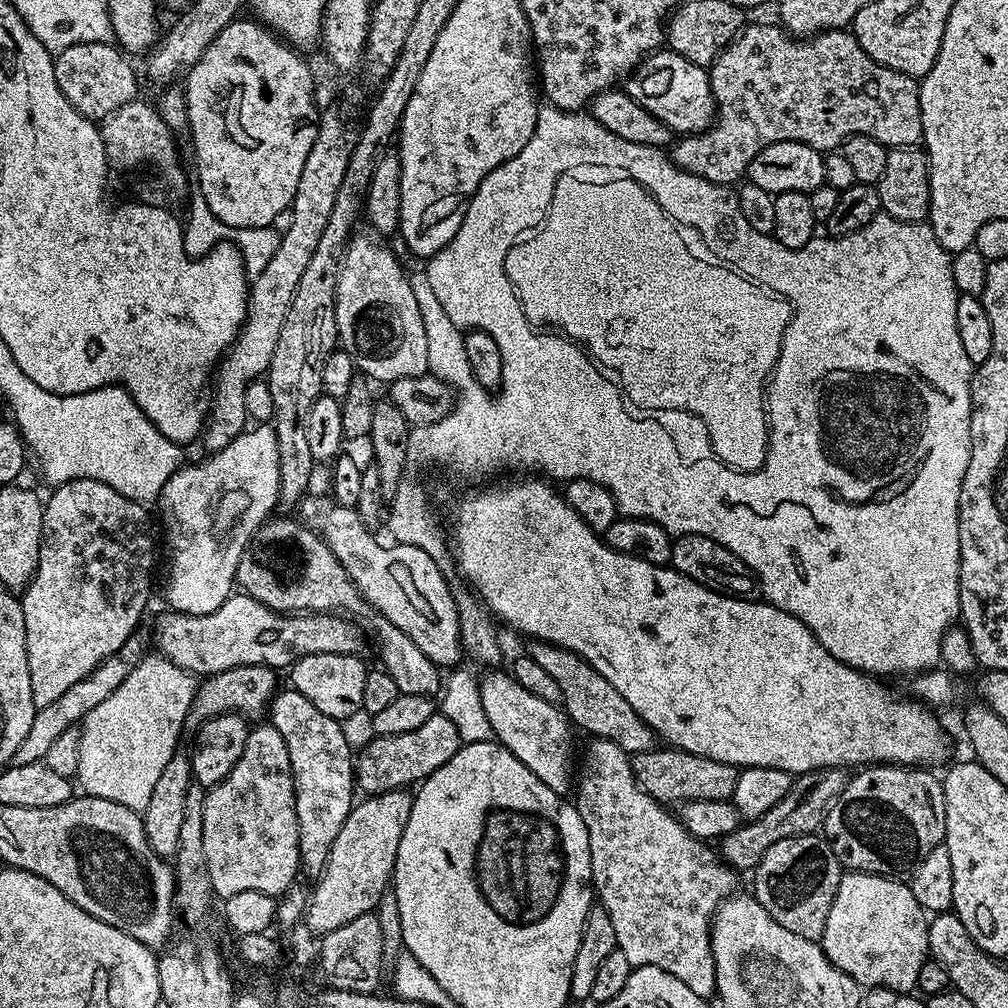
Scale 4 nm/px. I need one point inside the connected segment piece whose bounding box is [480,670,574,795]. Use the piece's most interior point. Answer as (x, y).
(538, 733)

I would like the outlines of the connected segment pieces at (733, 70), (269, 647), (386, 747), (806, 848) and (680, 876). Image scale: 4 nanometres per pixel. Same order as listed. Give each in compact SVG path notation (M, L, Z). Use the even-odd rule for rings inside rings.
M773 22L773 24L749 23L744 31L731 44L726 45L719 56L716 57L714 63L710 65L708 77L710 78L712 93L716 99L716 119L712 127L706 129L704 132L688 134L683 138L677 139L671 145L670 155L672 161L682 170L692 172L695 176L701 176L715 184L732 186L737 182L743 181L750 162L756 157L758 150L762 150L774 142L786 142L789 140L790 142L802 142L811 148L836 150L850 136L869 136L878 142L887 144L889 149L893 149L919 145L924 134L922 130L922 118L920 117L920 85L917 77L907 76L898 70L890 70L884 64L874 62L874 58L870 58L870 54L866 54L866 50L862 50L862 46L856 41L851 31L848 30L818 32L814 36L797 38L785 31L776 22Z
M243 594L230 595L228 600L208 614L195 616L173 610L166 612L156 624L159 655L167 656L174 666L197 678L207 678L238 666L255 664L265 664L273 670L288 670L296 661L310 654L360 656L367 650L368 644L370 648L369 637L363 631L355 632L343 615L275 612L252 596Z
M441 714L431 716L425 724L418 726L418 730L389 736L373 735L371 739L361 752L359 749L354 760L355 783L359 791L361 788L369 797L419 785L427 776L434 774L434 770L446 766L462 746L458 729Z
M819 835L795 836L794 838L782 838L782 842L774 842L770 850L761 858L754 869L756 875L756 900L778 922L778 926L786 926L794 934L807 940L823 941L826 930L826 918L830 918L830 906L834 906L834 898L838 894L838 886L842 875L840 859L830 850L827 840Z
M592 738L587 742L589 744L588 749L584 752L584 765L580 768L580 781L576 780L574 784L574 792L576 788L574 803L578 814L582 818L582 822L586 826L586 834L590 838L592 886L599 903L604 905L604 909L610 914L610 920L614 922L617 948L622 950L622 954L626 954L626 958L630 958L633 968L658 966L658 970L666 970L666 974L674 974L674 978L686 982L686 986L690 986L690 990L694 990L694 994L705 998L715 997L716 967L714 966L714 954L712 953L712 917L716 915L716 909L737 891L737 873L721 859L715 847L709 846L705 841L699 840L697 836L690 835L684 829L684 825L680 823L679 819L673 813L672 816L668 813L671 811L665 805L661 804L660 801L654 799L650 793L645 792L641 788L640 784L636 781L636 775L632 769L632 761L629 753L623 752L613 740Z

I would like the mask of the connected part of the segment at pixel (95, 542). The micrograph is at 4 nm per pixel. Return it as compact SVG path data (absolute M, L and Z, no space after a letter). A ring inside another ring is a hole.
M71 480L59 485L52 497L47 497L44 506L44 537L40 547L40 561L34 578L28 583L28 587L22 593L24 605L24 625L26 626L26 654L30 666L30 690L34 694L34 702L37 708L50 706L61 694L66 694L74 682L82 682L86 674L90 674L106 658L117 655L120 649L129 643L132 631L140 624L144 616L144 607L148 604L148 595L152 592L152 563L156 560L156 548L152 545L152 524L148 521L148 512L143 503L131 500L118 490L106 486L97 480Z

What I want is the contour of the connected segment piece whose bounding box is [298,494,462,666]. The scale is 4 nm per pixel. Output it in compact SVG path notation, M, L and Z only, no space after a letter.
M305 495L304 499L298 505L298 516L307 527L311 528L317 536L323 540L325 546L338 558L342 570L346 570L348 577L354 582L354 586L360 591L369 605L372 604L377 613L386 617L426 658L430 658L436 665L456 666L461 663L462 645L459 632L458 610L455 608L454 598L452 597L452 588L450 580L444 576L442 570L435 564L434 559L426 554L418 546L404 545L399 543L389 543L389 548L383 548L375 540L373 533L369 530L362 518L356 513L355 508L347 508L341 504L333 502L327 495L312 496Z

